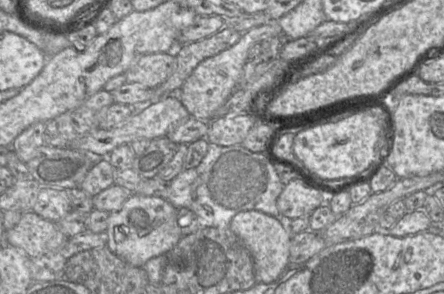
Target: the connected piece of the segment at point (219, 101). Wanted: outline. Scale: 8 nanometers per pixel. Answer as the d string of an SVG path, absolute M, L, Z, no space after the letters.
M276 20L256 26L244 33L240 40L230 48L200 62L178 90L178 97L188 113L198 120L212 121L216 111L227 101L239 82L243 67L247 62L249 49L266 38L282 33Z

